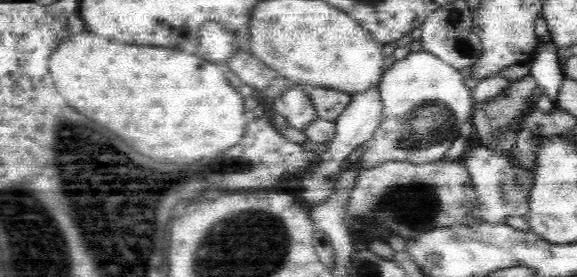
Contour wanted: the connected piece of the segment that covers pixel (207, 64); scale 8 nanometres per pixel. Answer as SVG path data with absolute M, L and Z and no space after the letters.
M84 30L80 34L68 36L54 50L50 56L50 72L56 88L64 94L72 108L80 110L92 120L98 120L102 126L122 136L124 142L148 158L186 164L214 156L238 144L244 138L250 120L244 111L242 96L224 76L223 66L185 50L116 44L108 42L100 34Z

